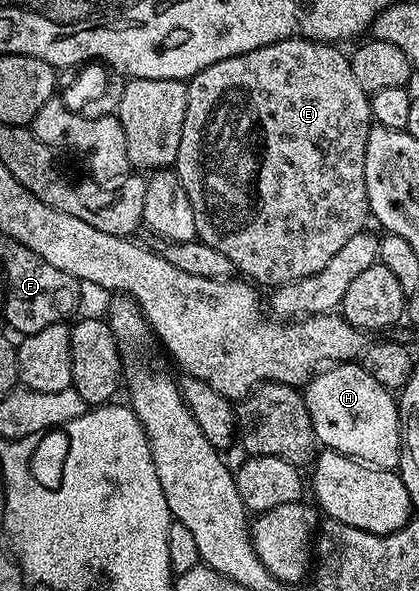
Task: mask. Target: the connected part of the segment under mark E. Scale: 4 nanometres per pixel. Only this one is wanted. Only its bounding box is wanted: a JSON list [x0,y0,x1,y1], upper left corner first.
[175,40,371,286]

